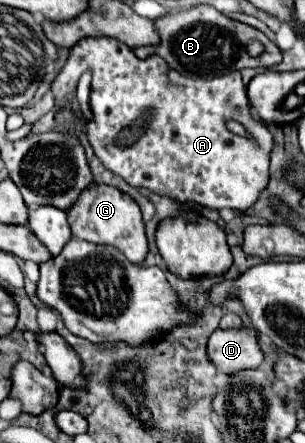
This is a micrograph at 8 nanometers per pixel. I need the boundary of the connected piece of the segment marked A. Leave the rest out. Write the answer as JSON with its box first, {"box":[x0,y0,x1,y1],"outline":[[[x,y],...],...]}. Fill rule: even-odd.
{"box":[50,38,272,212],"outline":[[[82,38],[76,46],[70,48],[64,68],[50,86],[56,106],[62,106],[66,96],[76,92],[78,80],[86,70],[92,72],[92,118],[84,122],[84,132],[90,146],[94,148],[94,154],[100,158],[106,170],[124,178],[132,186],[144,186],[180,202],[208,206],[214,210],[232,208],[244,212],[256,202],[260,190],[268,184],[272,134],[260,120],[252,118],[240,72],[222,74],[218,78],[186,78],[164,64],[160,56],[148,56],[140,60],[128,46],[112,38]],[[228,120],[242,124],[250,136],[246,138],[234,134],[226,126]]]}

